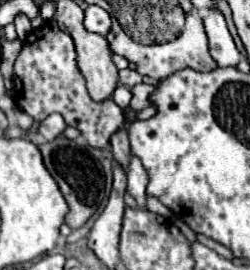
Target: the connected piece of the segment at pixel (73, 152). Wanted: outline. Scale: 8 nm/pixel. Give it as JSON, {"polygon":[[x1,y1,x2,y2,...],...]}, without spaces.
{"polygon":[[60,135,54,141,44,141,38,145,38,149,42,151,44,157,44,165,50,171,50,175,54,177,54,181,58,183,70,211,66,215,66,225,70,225,72,229,82,227,98,209,98,191,104,185,104,173,100,173,100,165,98,161,88,153,86,147,66,139,64,135]]}

